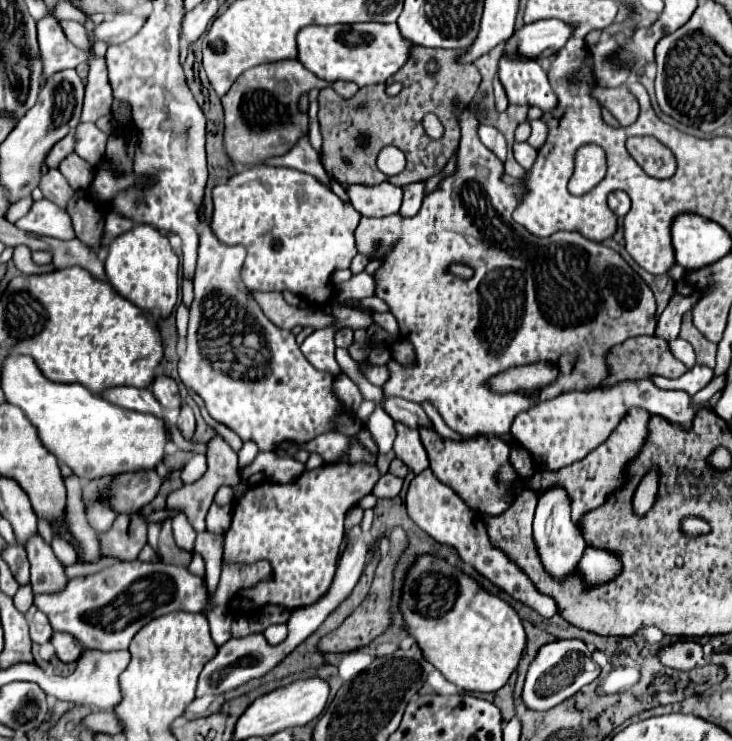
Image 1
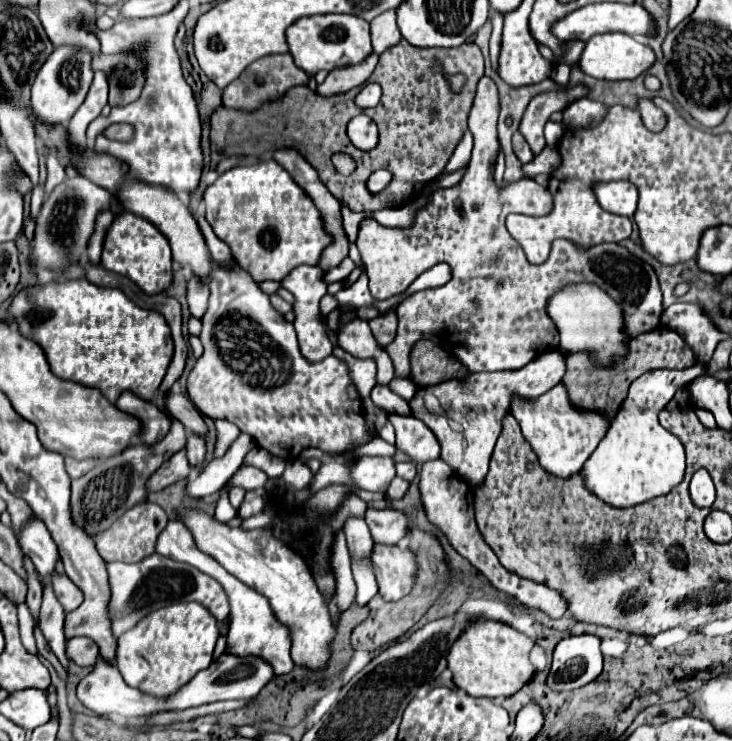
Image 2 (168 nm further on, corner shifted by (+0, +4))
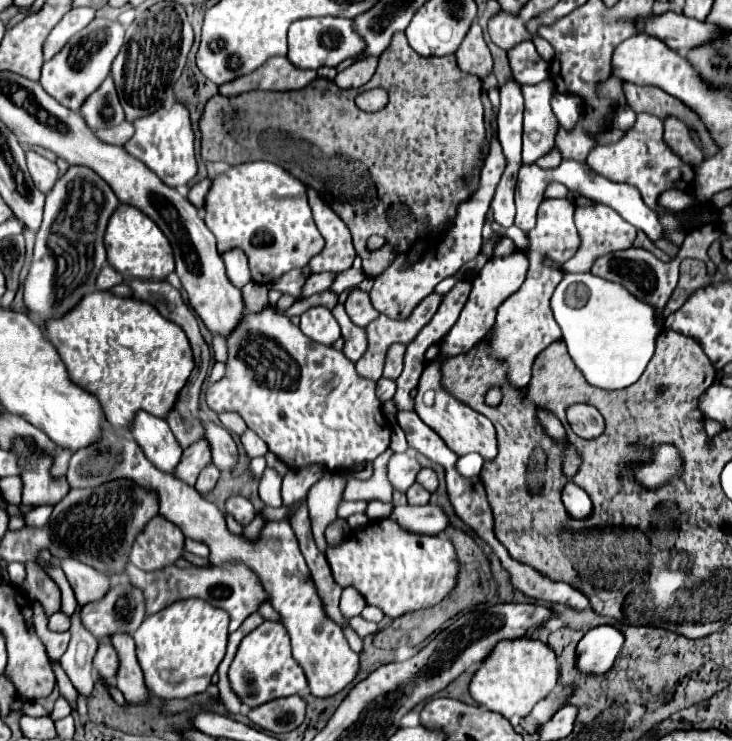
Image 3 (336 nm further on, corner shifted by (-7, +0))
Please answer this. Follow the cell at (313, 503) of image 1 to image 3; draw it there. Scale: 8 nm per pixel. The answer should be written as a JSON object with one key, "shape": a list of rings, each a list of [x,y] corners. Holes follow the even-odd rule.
{"shape":[[[394,453],[390,463],[388,463],[388,479],[394,489],[406,491],[408,487],[414,485],[416,475],[420,471],[420,463],[408,455],[408,453]]]}

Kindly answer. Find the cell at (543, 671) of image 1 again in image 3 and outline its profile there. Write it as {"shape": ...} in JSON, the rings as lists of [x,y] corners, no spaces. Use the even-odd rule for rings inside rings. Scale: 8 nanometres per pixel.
{"shape":[[[612,625],[590,629],[578,643],[578,669],[582,673],[606,673],[624,645],[624,635]]]}

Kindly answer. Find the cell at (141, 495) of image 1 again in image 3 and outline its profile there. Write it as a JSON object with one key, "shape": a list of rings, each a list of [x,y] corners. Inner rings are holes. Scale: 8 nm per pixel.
{"shape":[[[198,439],[194,445],[184,449],[182,461],[176,469],[176,477],[186,481],[188,485],[194,485],[198,479],[198,473],[202,471],[202,467],[210,465],[212,457],[210,457],[210,445],[206,445],[206,439]]]}

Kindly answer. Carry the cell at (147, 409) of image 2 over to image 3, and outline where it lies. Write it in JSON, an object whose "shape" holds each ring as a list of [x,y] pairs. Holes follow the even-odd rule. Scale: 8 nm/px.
{"shape":[[[138,413],[132,425],[132,435],[136,443],[144,449],[146,457],[164,473],[174,473],[182,447],[178,445],[174,433],[164,419],[152,417],[150,413]]]}

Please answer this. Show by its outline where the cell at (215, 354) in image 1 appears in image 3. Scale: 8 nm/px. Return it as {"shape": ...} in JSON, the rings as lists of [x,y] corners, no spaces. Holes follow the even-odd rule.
{"shape":[[[272,307],[262,313],[246,311],[242,323],[232,331],[228,337],[226,375],[208,387],[206,403],[216,413],[240,413],[246,425],[268,445],[268,451],[290,469],[316,463],[330,471],[350,471],[360,463],[374,461],[390,445],[392,427],[380,409],[376,381],[358,377],[354,363],[342,351],[308,339],[288,317],[278,315]]]}

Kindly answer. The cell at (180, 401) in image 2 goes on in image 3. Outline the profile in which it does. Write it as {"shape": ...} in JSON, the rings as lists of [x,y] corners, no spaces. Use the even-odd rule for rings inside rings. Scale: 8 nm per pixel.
{"shape":[[[204,421],[206,427],[206,439],[212,447],[212,461],[220,471],[232,471],[236,467],[238,447],[232,439],[232,435],[224,429],[214,425],[212,421]]]}

